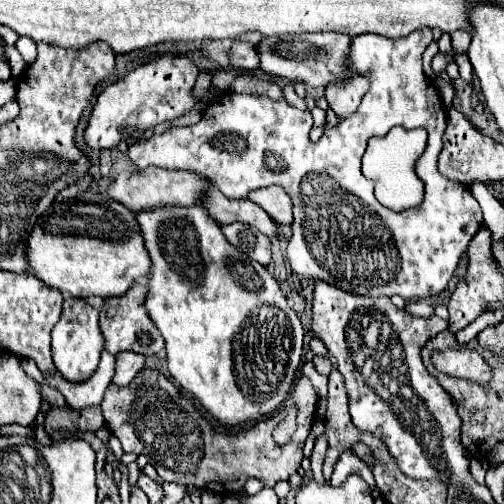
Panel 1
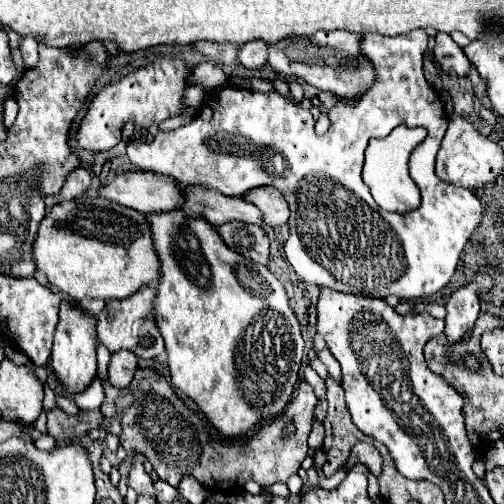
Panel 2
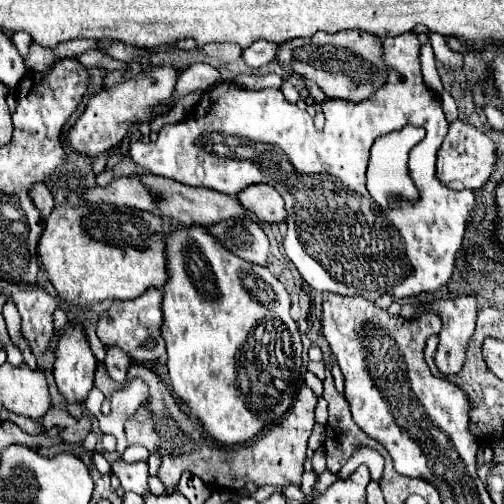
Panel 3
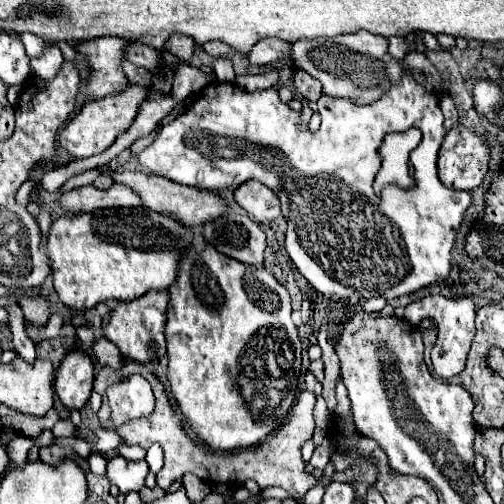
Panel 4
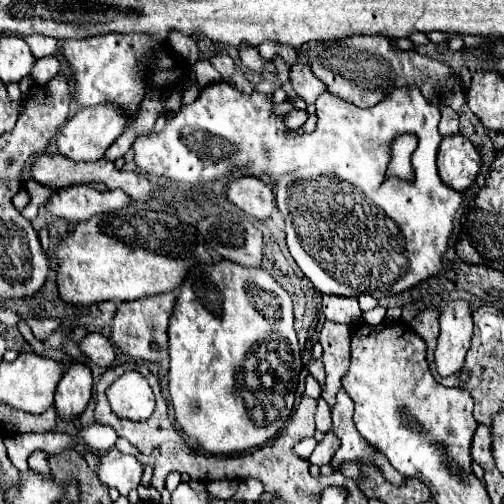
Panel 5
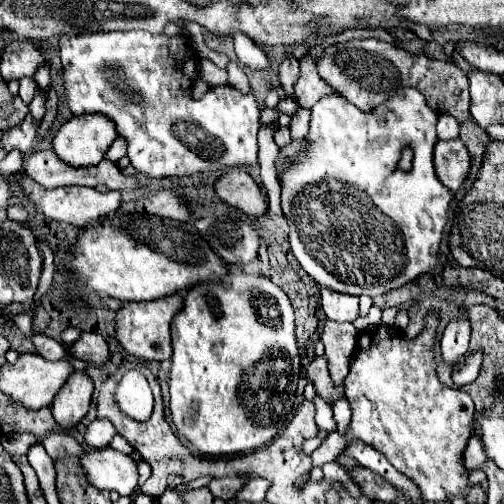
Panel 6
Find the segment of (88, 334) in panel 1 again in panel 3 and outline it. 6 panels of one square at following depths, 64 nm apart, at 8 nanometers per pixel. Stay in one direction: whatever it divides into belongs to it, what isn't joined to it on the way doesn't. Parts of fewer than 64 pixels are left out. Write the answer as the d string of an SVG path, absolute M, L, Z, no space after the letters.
M80 324L68 326L60 334L54 362L54 380L68 404L82 404L92 390L96 358L88 346Z

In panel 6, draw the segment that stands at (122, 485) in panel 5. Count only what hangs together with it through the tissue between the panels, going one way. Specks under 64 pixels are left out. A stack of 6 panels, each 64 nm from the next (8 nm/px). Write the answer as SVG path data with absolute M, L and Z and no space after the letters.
M86 450L80 456L80 466L86 480L98 490L116 490L120 496L130 496L138 486L136 462L118 450Z

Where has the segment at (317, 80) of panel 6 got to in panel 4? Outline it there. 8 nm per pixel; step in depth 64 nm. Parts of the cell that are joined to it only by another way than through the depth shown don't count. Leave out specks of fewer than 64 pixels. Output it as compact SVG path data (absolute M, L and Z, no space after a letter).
M294 68L294 86L308 102L316 102L322 94L320 92L320 82L300 68Z

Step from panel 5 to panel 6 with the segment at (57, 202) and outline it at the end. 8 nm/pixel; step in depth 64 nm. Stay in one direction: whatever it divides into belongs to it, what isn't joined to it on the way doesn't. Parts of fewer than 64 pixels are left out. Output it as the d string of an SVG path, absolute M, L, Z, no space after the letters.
M20 176L18 180L22 192L26 194L28 200L34 202L34 206L50 220L56 220L56 222L68 222L72 226L88 226L92 220L108 214L108 212L114 212L118 206L120 206L120 192L112 190L108 194L102 194L102 192L96 192L94 188L84 188L84 186L62 186L62 188L52 188L52 190L44 190L42 184L34 182L32 178L28 176Z

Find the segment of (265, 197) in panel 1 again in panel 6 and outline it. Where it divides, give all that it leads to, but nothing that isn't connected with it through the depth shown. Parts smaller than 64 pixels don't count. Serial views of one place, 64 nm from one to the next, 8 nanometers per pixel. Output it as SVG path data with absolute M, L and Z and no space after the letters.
M234 168L224 172L224 176L214 182L214 192L222 202L240 208L244 214L260 216L266 212L264 194L246 170Z

